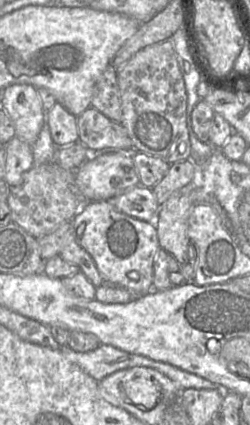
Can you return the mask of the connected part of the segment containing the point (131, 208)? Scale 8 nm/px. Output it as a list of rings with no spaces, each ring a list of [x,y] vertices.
[[[137,185],[111,200],[115,210],[135,219],[149,222],[158,212],[158,202],[151,188]]]

